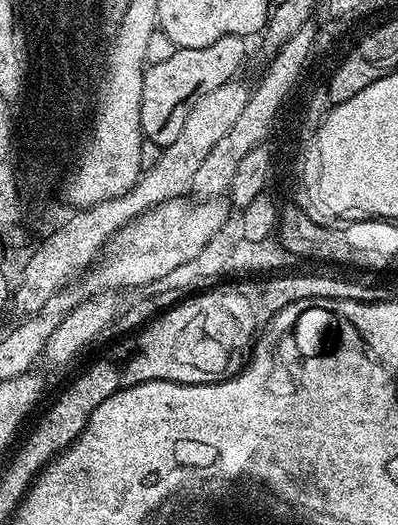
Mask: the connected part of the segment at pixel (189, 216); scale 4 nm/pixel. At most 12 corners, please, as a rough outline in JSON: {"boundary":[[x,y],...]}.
{"boundary":[[168,200],[119,230],[84,292],[145,288],[200,256],[222,200]]}

